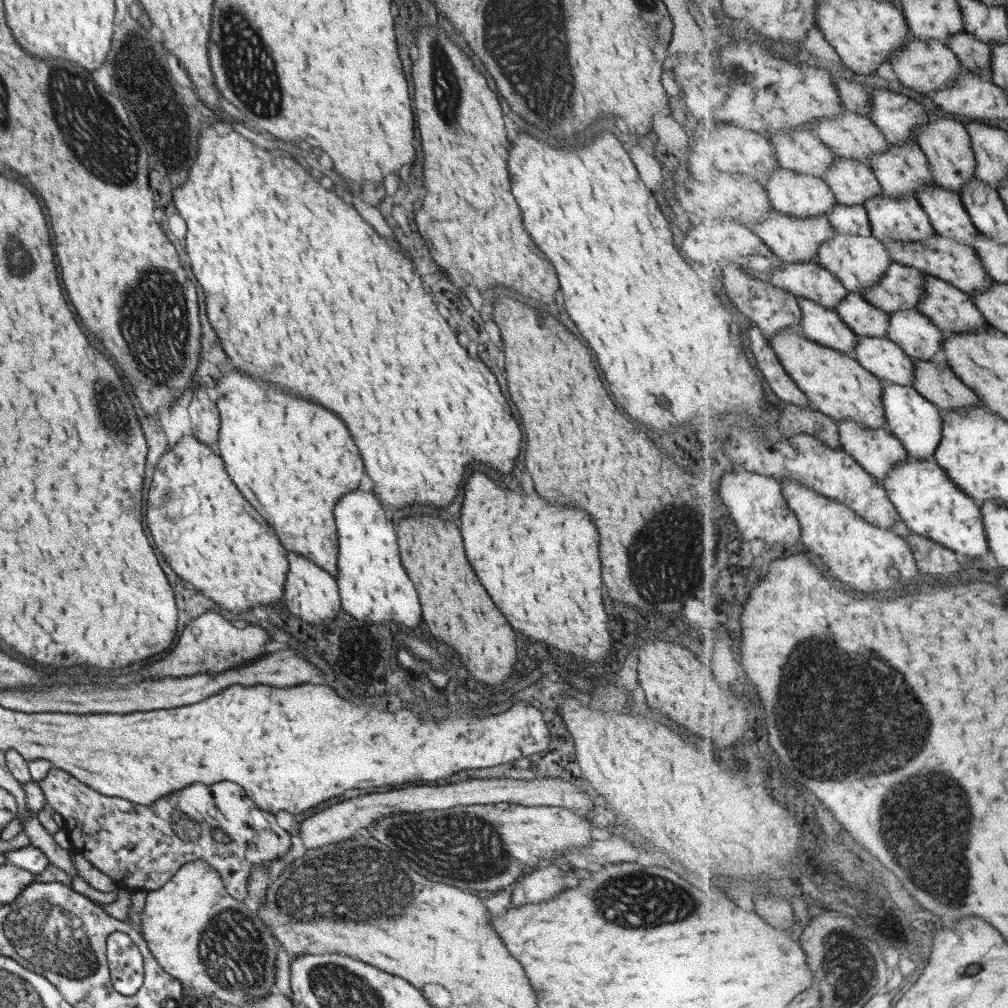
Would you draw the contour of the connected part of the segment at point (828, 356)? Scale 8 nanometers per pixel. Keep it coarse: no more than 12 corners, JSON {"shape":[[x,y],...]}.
{"shape":[[786,328],[772,345],[812,406],[889,428],[886,382]]}

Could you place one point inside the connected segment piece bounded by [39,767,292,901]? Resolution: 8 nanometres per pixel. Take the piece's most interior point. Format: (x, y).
(141, 846)

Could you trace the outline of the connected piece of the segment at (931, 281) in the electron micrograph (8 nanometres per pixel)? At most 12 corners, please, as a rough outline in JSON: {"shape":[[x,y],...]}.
{"shape":[[925,273],[919,310],[947,334],[988,326],[975,298]]}

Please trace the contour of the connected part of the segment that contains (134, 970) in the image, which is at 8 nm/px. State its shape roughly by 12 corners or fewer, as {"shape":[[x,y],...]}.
{"shape":[[124,932],[107,938],[114,990],[143,985],[143,954]]}

